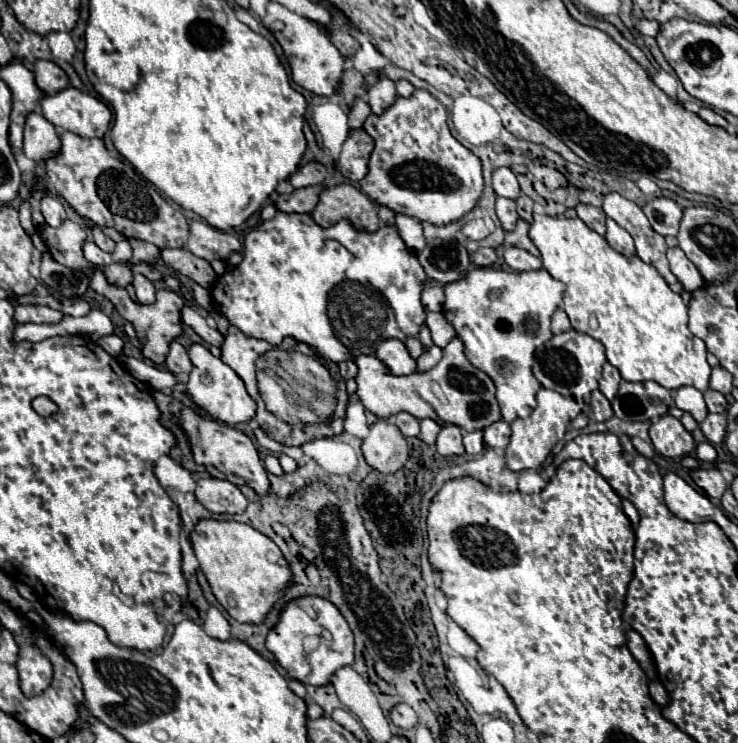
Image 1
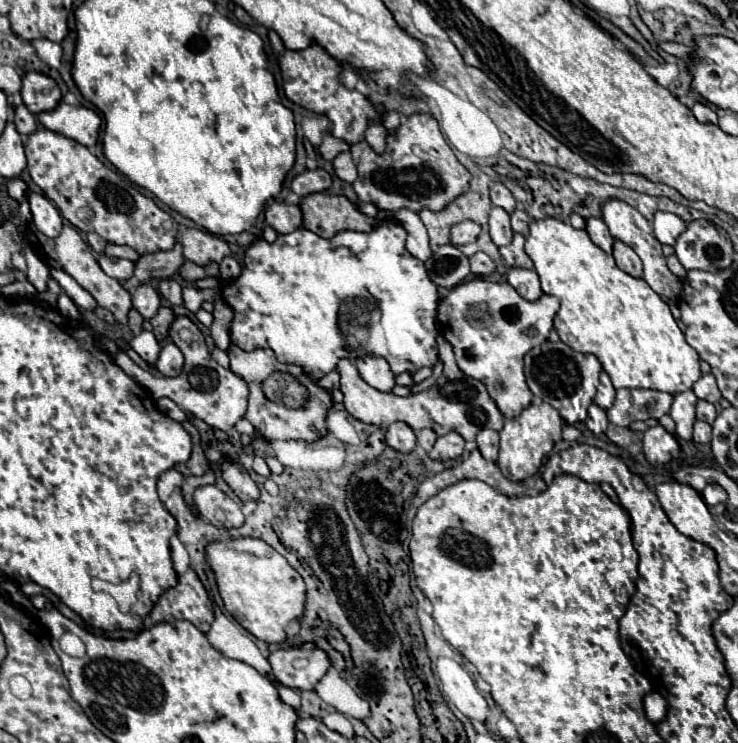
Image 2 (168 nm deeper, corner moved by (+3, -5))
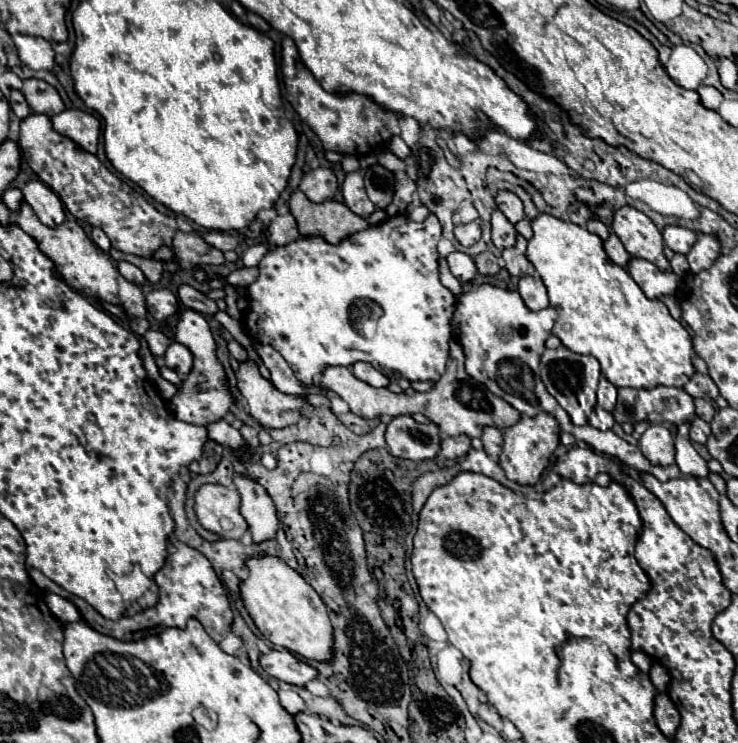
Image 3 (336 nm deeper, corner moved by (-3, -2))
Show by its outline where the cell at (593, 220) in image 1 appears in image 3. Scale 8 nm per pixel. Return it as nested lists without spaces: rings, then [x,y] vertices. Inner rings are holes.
[[[611,233],[609,239],[605,241],[605,251],[607,251],[609,259],[619,267],[627,267],[627,263],[631,261],[631,255],[625,251],[623,243],[619,241],[619,237],[615,233]]]

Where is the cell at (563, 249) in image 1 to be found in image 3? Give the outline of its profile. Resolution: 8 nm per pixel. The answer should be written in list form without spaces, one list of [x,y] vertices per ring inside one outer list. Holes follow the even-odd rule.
[[[541,213],[539,217],[535,217],[533,223],[531,223],[531,227],[533,227],[533,237],[531,237],[531,241],[527,243],[525,255],[527,255],[527,259],[533,263],[533,267],[535,267],[535,271],[539,273],[543,285],[547,287],[551,307],[555,307],[555,309],[559,311],[559,317],[557,317],[555,327],[553,327],[553,335],[559,337],[561,343],[563,343],[567,349],[571,349],[573,353],[597,357],[597,361],[599,361],[601,366],[601,375],[603,375],[607,381],[615,383],[615,387],[635,387],[635,389],[653,389],[653,387],[659,387],[659,385],[665,385],[665,387],[683,387],[683,385],[689,381],[689,377],[695,373],[693,363],[691,363],[693,345],[691,345],[689,333],[685,331],[685,327],[683,327],[679,321],[675,321],[675,319],[669,315],[665,303],[659,301],[659,299],[647,299],[645,293],[639,289],[639,285],[631,279],[631,275],[629,275],[623,267],[615,265],[615,263],[605,255],[605,251],[603,251],[603,241],[601,241],[597,235],[589,233],[587,229],[583,229],[583,227],[579,227],[579,225],[575,225],[575,223],[561,221],[561,219],[553,217],[553,215],[547,215],[547,213]]]

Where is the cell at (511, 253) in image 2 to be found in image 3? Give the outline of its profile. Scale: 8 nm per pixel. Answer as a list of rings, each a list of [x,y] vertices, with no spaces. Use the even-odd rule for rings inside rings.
[[[519,235],[515,247],[503,251],[503,257],[505,257],[505,263],[507,263],[505,267],[509,269],[511,275],[517,275],[517,277],[523,277],[523,275],[533,277],[535,275],[535,267],[525,257],[525,247],[527,247],[527,241]]]

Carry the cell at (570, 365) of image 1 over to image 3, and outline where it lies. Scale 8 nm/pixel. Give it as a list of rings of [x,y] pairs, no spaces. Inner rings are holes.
[[[557,347],[557,349],[545,349],[541,357],[541,379],[547,387],[547,391],[559,401],[559,405],[569,413],[571,421],[575,425],[587,425],[587,417],[591,415],[595,407],[595,391],[597,391],[597,381],[601,377],[599,371],[599,361],[591,355],[579,355],[569,351],[567,347]]]

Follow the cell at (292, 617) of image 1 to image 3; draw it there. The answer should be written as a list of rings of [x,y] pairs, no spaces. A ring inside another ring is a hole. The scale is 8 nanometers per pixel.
[[[271,649],[269,653],[259,657],[259,665],[263,667],[263,671],[267,675],[271,675],[279,681],[285,681],[289,685],[299,685],[299,687],[303,687],[307,681],[311,681],[319,675],[317,669],[303,663],[287,649]]]

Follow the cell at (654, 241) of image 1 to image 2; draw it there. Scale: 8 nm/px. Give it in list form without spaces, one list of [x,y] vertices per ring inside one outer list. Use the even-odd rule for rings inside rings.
[[[609,200],[605,206],[603,206],[603,222],[609,226],[609,232],[613,238],[625,242],[627,246],[631,246],[637,256],[641,258],[643,262],[643,280],[659,294],[659,296],[665,296],[673,302],[677,302],[677,298],[681,298],[681,282],[675,274],[671,274],[671,270],[667,268],[665,264],[665,256],[661,252],[661,242],[655,238],[653,234],[653,228],[651,224],[629,204],[621,202],[621,200]]]

